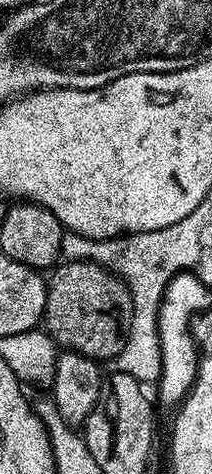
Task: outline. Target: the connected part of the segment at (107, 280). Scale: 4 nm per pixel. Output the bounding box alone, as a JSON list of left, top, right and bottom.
[43,260,133,362]

